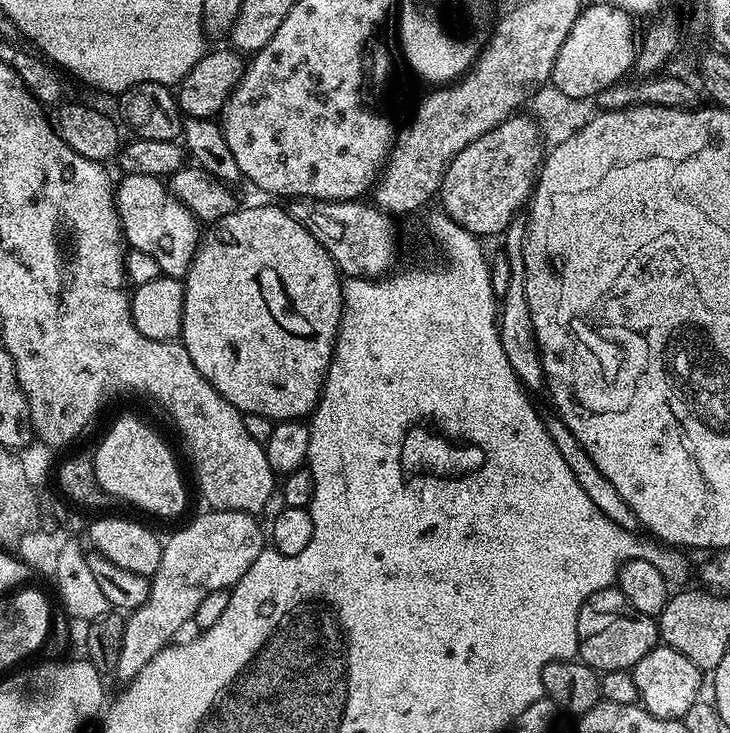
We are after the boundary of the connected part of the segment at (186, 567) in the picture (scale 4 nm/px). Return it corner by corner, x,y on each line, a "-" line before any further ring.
204,510
201,516
194,517
185,528
163,541
162,562
158,562
158,570
150,577
150,598
126,619
122,654
118,654
115,670
121,681
131,680
154,654
168,646
175,637
172,635
195,617
206,594
231,589
254,566
254,558
266,547
265,529
263,532
256,520
259,519
251,512

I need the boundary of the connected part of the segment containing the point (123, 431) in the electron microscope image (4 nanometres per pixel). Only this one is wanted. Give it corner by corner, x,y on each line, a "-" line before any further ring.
124,416
112,424
112,429
104,436
104,441
94,451
94,463
98,482
117,501
125,500
144,512
153,512
156,516
176,516
188,504
188,492
184,489
184,480
180,477
180,468
168,449
168,444
152,428
147,428
140,420

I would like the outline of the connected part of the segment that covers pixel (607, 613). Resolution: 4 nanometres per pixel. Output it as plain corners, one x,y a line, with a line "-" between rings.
619,587
599,588
597,592
590,594
584,605
580,607
575,637
579,659
595,668
597,673
631,670
640,660
646,658
646,654
650,654
652,648
657,647
658,624
653,617
642,614
642,610
634,610
634,606
630,606
630,602
620,592

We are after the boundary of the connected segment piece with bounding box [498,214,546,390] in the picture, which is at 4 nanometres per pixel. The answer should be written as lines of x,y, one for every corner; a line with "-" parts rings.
518,214
508,223
508,228
502,233
504,248
502,255
510,262
510,283
506,285
506,294
498,304
498,327
502,351
510,361
510,370
519,378
525,389
543,389
546,384
544,371
544,357
540,354
540,347
536,341
534,322
530,318
530,302
526,302
526,266
524,265
524,244
528,240
529,217

